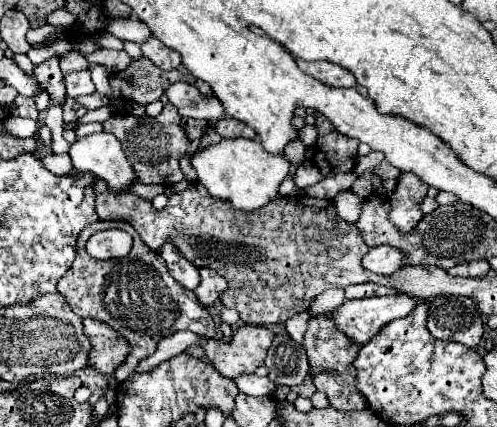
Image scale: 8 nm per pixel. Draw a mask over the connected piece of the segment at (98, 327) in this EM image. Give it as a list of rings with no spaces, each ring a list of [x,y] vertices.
[[[83,319],[83,325],[93,345],[93,351],[89,353],[89,365],[107,375],[109,387],[116,389],[119,382],[115,379],[114,372],[131,351],[129,341],[125,341],[123,335],[101,321]]]

